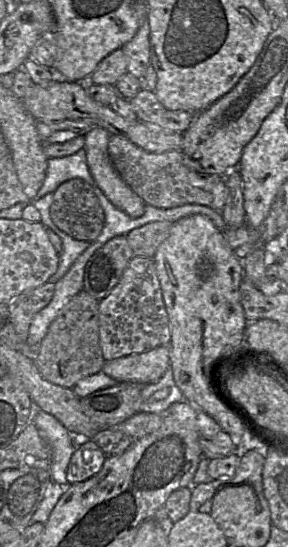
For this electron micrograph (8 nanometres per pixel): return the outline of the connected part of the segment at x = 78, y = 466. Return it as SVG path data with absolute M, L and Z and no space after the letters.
M93 441L74 447L66 471L67 483L72 485L88 480L100 472L105 460L105 454Z

